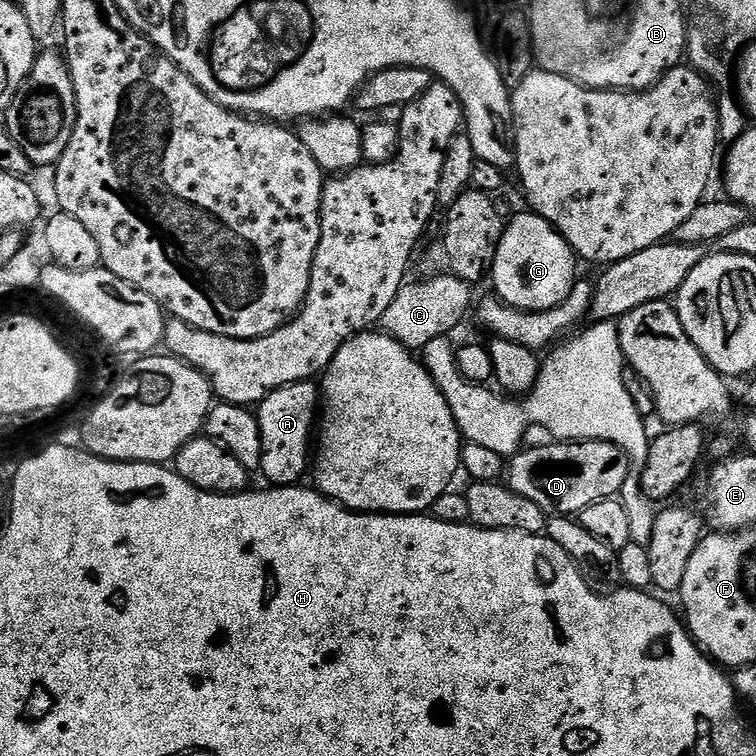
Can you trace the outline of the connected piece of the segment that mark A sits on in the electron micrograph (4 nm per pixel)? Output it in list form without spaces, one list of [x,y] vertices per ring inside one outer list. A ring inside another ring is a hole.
[[[311,380],[294,382],[271,392],[261,400],[256,421],[262,430],[262,462],[260,472],[272,486],[296,486],[301,483],[304,471],[310,468],[310,453],[314,448],[314,429],[318,424],[318,409],[322,392]]]

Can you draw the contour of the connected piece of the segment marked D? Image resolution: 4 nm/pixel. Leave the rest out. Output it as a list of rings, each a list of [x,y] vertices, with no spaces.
[[[601,440],[548,442],[541,448],[528,448],[516,453],[506,464],[506,486],[522,498],[530,498],[534,506],[551,518],[579,517],[586,506],[599,500],[611,500],[624,492],[624,484],[633,475],[634,465],[624,449]]]

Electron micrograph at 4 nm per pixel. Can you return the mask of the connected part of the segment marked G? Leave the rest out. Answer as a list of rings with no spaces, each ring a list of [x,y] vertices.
[[[523,210],[504,226],[498,254],[494,254],[490,284],[496,287],[495,295],[505,304],[523,312],[554,310],[574,290],[578,273],[578,257],[562,234],[546,218],[531,210]]]

